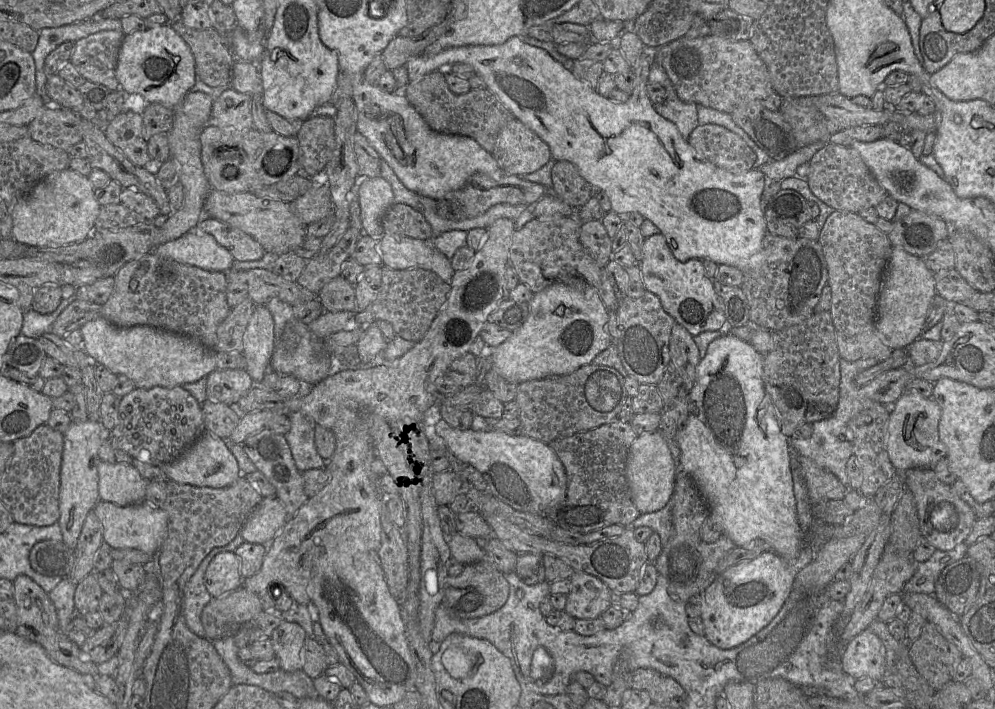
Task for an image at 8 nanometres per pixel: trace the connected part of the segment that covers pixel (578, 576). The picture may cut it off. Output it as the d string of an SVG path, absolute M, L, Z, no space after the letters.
M574 571L564 611L575 619L595 619L611 606L612 591L599 578Z

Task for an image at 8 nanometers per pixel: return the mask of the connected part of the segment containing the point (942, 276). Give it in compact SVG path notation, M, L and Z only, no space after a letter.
M955 268L941 270L934 278L936 294L948 302L964 303L976 292Z

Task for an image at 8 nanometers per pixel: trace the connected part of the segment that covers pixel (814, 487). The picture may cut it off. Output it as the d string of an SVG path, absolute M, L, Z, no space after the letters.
M798 456L798 461L812 503L827 499L844 499L847 487L832 472L820 467L807 457Z

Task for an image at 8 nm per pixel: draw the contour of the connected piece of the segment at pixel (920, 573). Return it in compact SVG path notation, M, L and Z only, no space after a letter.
M958 544L949 551L936 550L925 562L918 563L913 577L905 584L902 593L923 593L933 595L935 581L948 565L967 556L968 545Z

